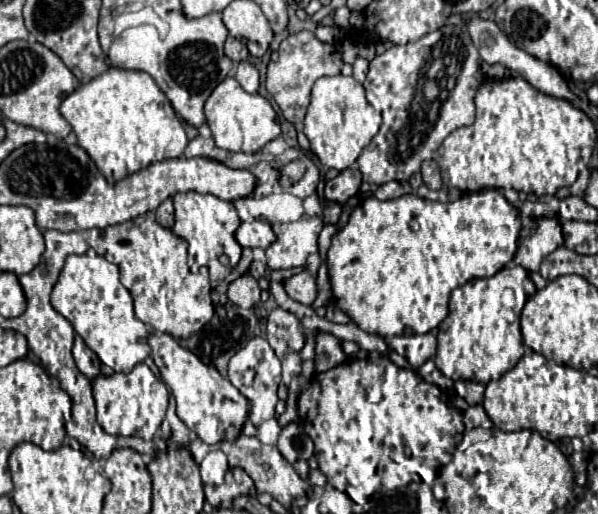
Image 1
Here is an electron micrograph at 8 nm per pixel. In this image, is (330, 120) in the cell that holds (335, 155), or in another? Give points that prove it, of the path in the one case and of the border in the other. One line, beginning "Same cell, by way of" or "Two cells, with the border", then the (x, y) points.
Same cell, by way of (339, 151), (336, 141)

